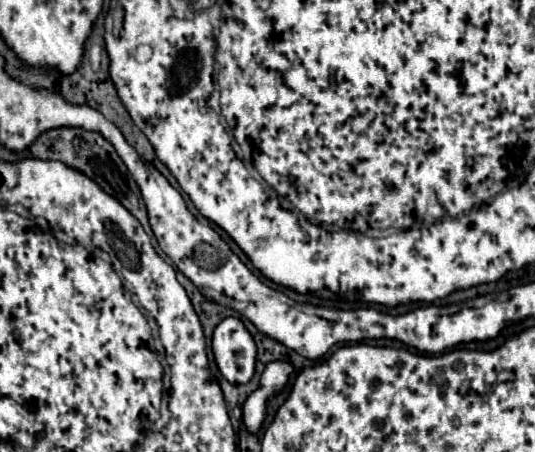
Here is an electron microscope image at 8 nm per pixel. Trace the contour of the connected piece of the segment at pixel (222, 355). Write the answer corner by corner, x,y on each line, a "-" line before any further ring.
227,317
215,327
213,353
227,381
249,381
253,377
257,345
241,319

